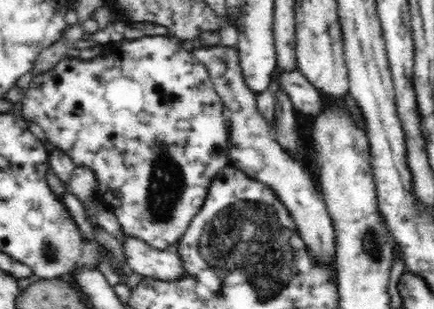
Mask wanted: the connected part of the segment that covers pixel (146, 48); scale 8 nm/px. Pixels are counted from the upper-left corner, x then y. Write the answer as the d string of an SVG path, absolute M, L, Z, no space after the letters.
M168 35L143 36L141 38L123 40L110 43L102 55L91 60L64 56L53 68L35 73L29 87L24 89L20 114L28 121L42 127L49 141L72 158L76 167L88 167L97 177L98 190L102 193L105 205L112 208L124 235L136 237L148 243L153 249L164 250L176 247L182 239L192 218L202 209L210 189L212 179L221 178L221 172L230 165L227 157L229 138L226 122L223 116L223 103L210 79L209 70L199 61L193 52L184 50L181 44L174 43Z

